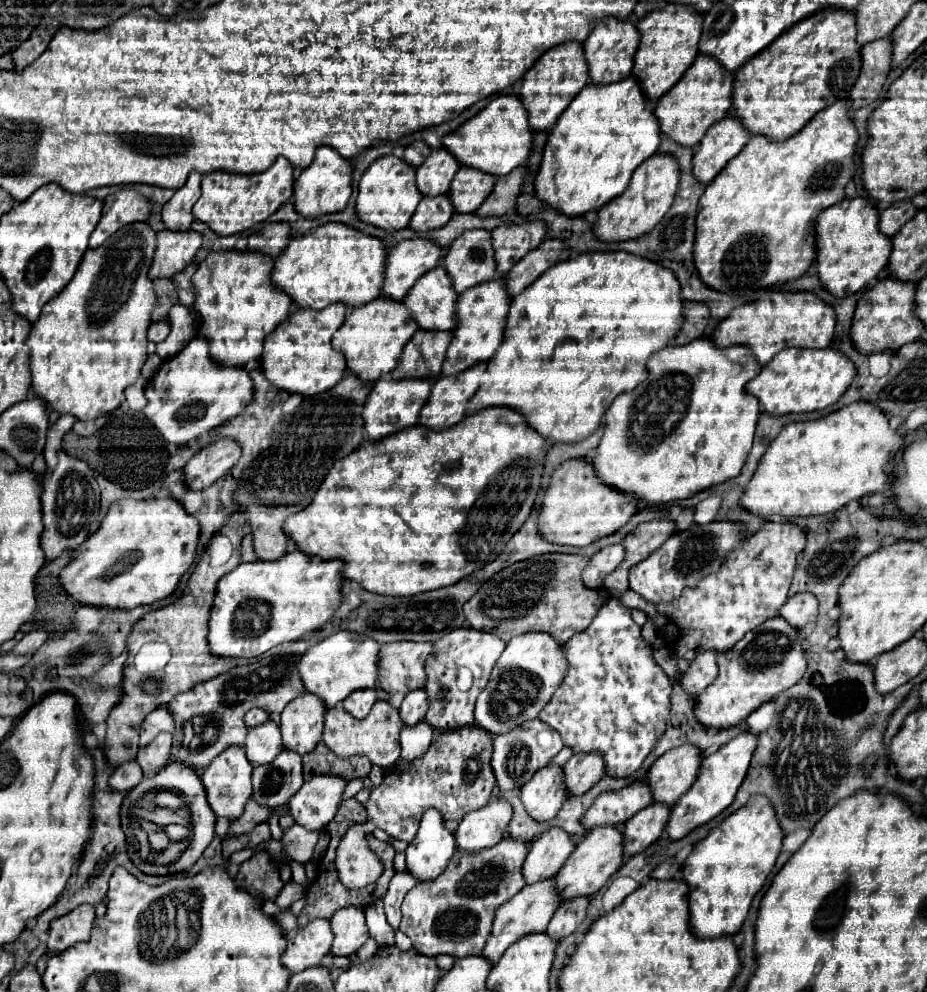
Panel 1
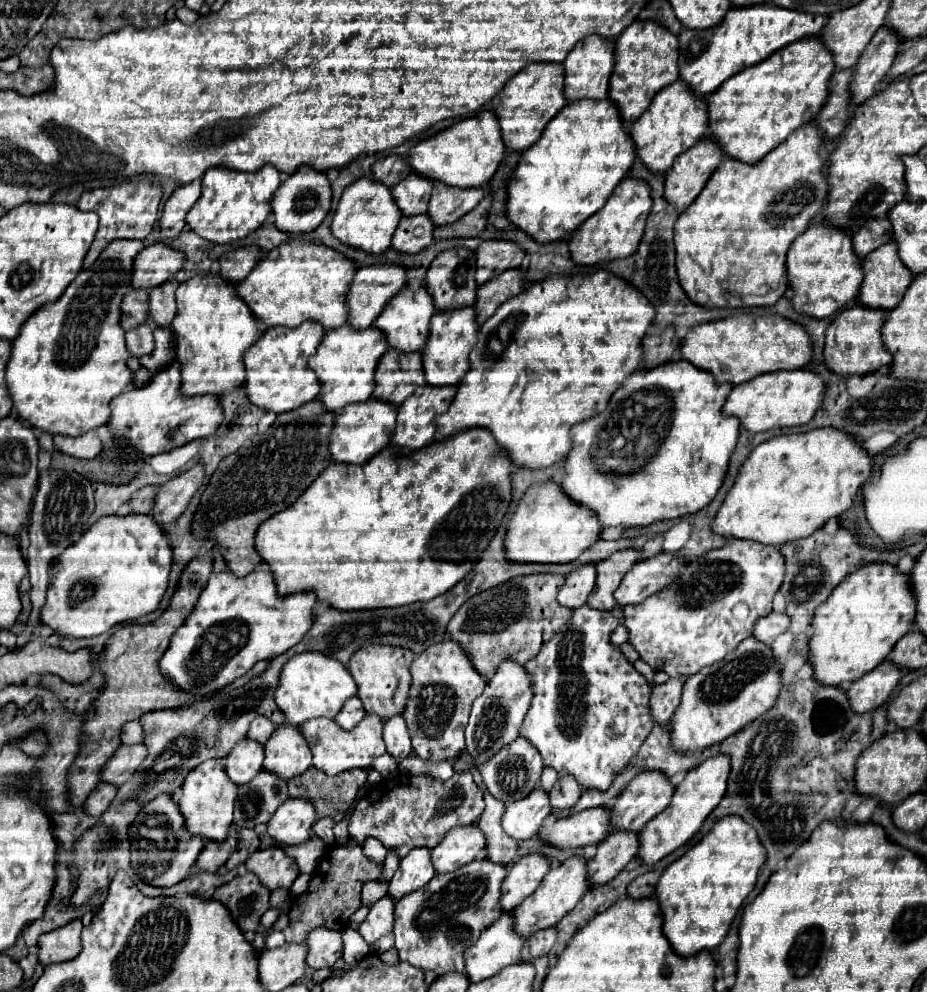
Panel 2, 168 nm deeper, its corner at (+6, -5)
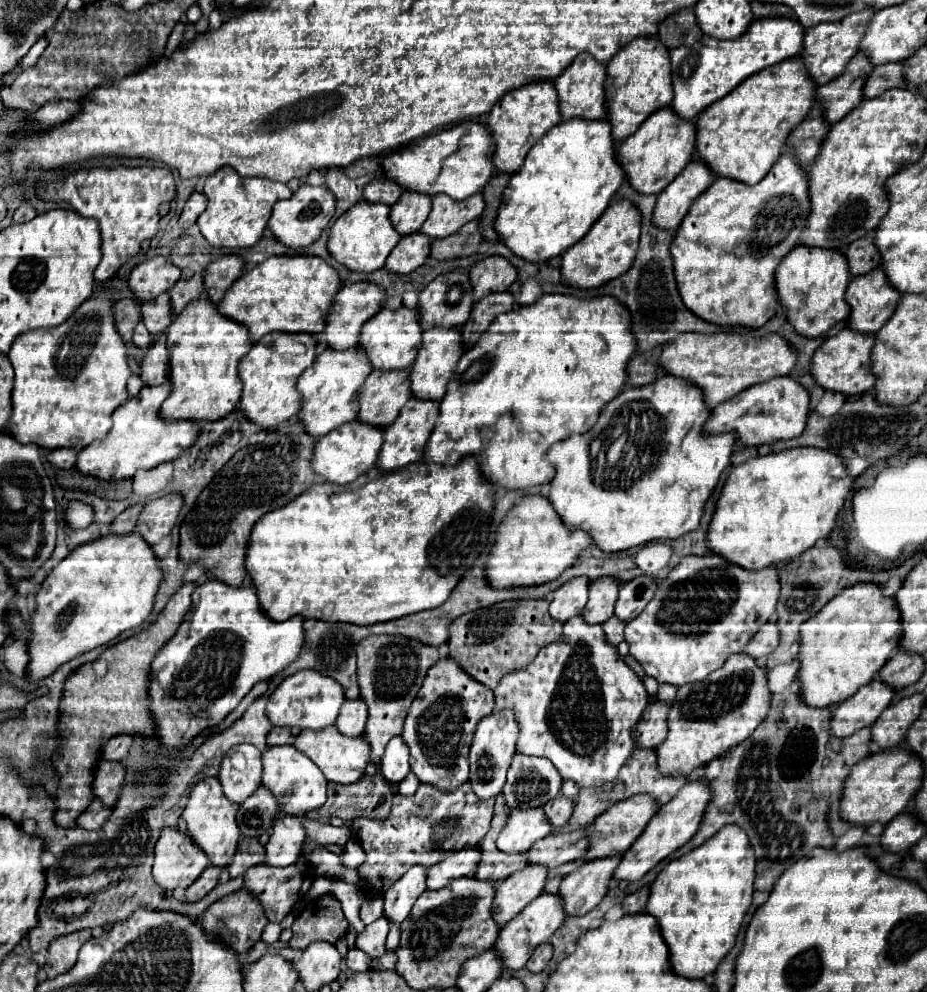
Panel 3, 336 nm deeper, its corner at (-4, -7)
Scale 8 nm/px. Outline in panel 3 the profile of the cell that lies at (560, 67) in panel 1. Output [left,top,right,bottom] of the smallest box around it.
[488,81,560,173]

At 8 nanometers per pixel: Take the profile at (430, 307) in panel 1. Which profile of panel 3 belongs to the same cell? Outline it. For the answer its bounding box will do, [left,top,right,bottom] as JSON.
[358,309,424,369]

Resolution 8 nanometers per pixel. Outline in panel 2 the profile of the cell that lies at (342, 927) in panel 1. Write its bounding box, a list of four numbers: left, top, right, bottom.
[306,929,342,969]

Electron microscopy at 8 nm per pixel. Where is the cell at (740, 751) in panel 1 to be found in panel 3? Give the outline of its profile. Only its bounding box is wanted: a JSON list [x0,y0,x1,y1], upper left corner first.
[614,779,712,881]

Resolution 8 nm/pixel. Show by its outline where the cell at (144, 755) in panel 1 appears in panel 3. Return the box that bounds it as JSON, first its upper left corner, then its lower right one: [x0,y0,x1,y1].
[94,761,126,805]

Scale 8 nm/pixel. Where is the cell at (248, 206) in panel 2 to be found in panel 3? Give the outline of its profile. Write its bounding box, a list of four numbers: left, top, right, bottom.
[198,167,292,247]

